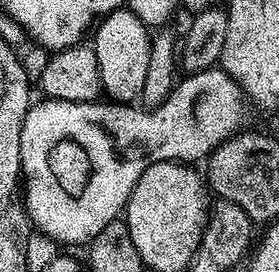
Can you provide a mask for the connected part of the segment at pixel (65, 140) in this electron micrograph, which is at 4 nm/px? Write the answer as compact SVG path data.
M203 68L201 72L189 72L183 78L185 80L181 79L163 103L153 110L128 102L79 104L44 98L41 104L33 103L22 122L20 135L20 175L26 189L29 221L57 245L87 245L98 230L103 230L127 209L138 178L151 164L163 160L203 161L221 142L235 136L241 127L240 115L244 112L246 100L223 68Z

